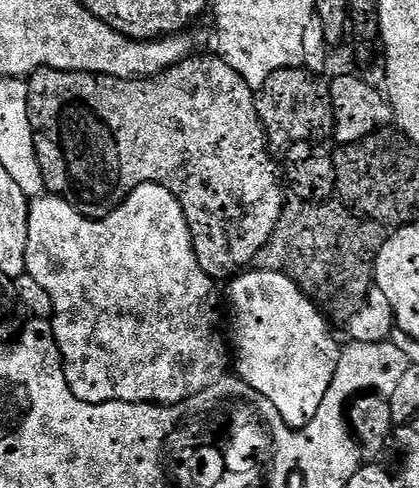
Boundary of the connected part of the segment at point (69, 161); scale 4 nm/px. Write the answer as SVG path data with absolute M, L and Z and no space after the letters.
M219 57L196 58L183 59L178 66L152 75L149 79L119 79L109 75L86 73L85 71L59 71L49 67L39 67L26 79L28 116L32 126L38 165L42 169L45 188L51 194L65 199L70 206L78 209L78 213L82 213L90 219L98 219L107 215L115 207L119 207L124 202L125 195L138 185L157 183L170 189L182 205L182 213L188 222L192 248L198 257L198 265L202 265L204 272L213 281L220 281L224 278L227 280L229 277L243 272L249 265L255 264L256 254L264 248L266 241L270 241L270 237L280 220L280 214L285 209L286 198L284 199L284 195L286 196L286 191L282 186L281 176L278 174L277 160L276 163L272 160L274 155L268 146L264 126L260 124L260 118L256 112L256 97L253 87L246 85L246 81L242 81L242 77L238 73L234 73L234 69L230 69L230 65L226 65L226 61L222 61Z

